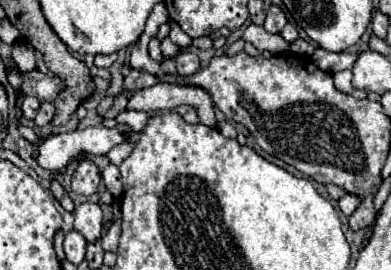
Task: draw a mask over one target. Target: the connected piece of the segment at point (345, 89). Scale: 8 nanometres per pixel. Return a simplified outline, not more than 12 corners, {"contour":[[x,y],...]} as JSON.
{"contour":[[351,70],[333,74],[335,88],[343,94],[351,94]]}

